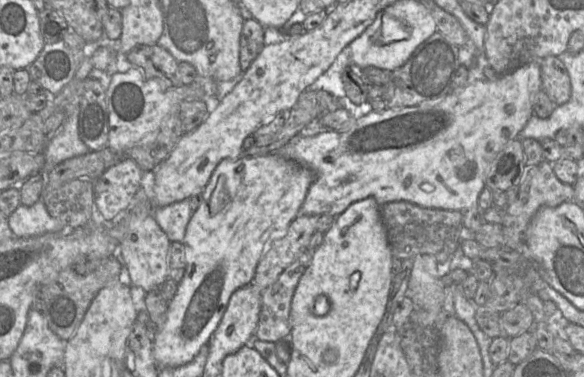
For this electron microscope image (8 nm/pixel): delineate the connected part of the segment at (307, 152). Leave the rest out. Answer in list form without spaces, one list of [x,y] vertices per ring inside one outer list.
[[[539,61],[524,64],[496,80],[472,78],[465,86],[416,106],[389,108],[354,119],[347,130],[325,130],[316,135],[297,135],[277,153],[310,169],[314,179],[309,186],[300,214],[337,217],[352,203],[373,197],[379,206],[407,201],[424,208],[465,211],[478,207],[486,174],[504,145],[518,138],[533,114],[533,96],[542,90]]]

